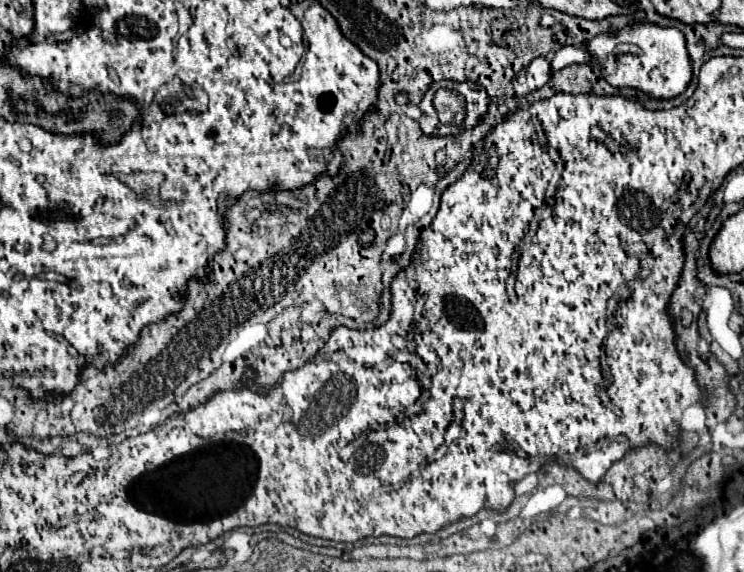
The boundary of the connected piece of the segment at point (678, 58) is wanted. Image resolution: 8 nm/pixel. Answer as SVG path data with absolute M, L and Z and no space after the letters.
M629 23L617 35L601 33L597 37L585 41L583 46L591 53L594 60L601 61L607 53L615 51L617 43L621 43L621 41L635 43L641 49L641 55L633 55L633 53L615 55L615 63L617 63L615 73L604 76L610 85L635 87L655 99L671 99L671 97L681 95L687 89L687 85L691 81L691 59L689 59L687 47L685 47L685 35L679 29L659 27L655 23Z

